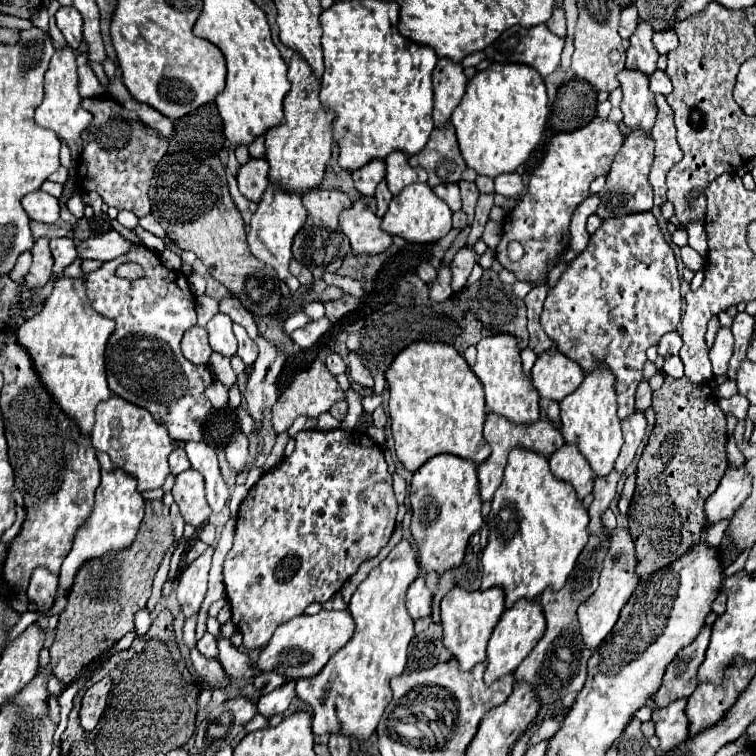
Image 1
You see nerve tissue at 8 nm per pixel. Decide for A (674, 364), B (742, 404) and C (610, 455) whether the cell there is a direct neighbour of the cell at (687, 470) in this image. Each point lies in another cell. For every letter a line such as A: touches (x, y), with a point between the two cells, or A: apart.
A: touches (674, 377)
B: touches (720, 407)
C: apart

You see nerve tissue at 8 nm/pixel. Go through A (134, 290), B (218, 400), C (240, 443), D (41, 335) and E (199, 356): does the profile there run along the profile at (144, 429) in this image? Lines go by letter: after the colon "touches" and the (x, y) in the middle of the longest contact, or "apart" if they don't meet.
A: touches (147, 411)
B: apart
C: apart
D: touches (94, 413)
E: apart

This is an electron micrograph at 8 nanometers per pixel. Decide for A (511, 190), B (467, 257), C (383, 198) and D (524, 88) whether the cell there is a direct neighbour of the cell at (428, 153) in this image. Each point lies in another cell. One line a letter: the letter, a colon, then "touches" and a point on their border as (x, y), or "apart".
A: apart
B: apart
C: apart
D: touches (458, 143)

